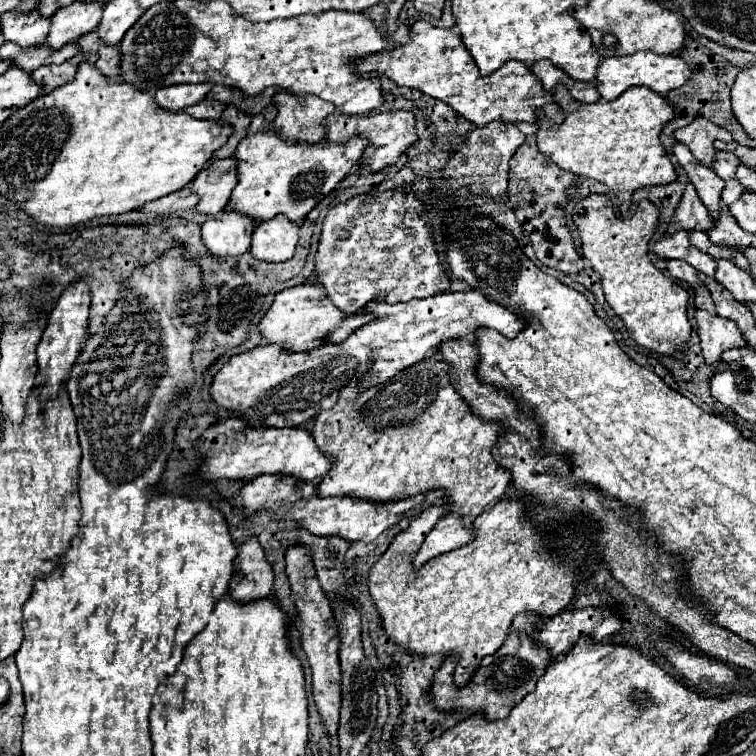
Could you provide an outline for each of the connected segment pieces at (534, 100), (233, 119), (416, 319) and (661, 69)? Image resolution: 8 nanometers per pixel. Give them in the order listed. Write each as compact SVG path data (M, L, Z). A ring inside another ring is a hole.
M424 20L414 22L412 40L408 44L398 46L384 56L380 70L398 86L416 88L432 98L446 102L462 118L476 126L488 124L492 120L514 124L536 122L536 110L552 102L552 94L544 90L542 82L526 64L510 60L490 76L482 76L456 28L442 30Z
M228 105L224 110L224 114L222 114L222 120L226 120L226 122L230 122L230 124L234 126L234 134L230 136L228 144L214 154L212 160L224 158L224 156L232 156L232 154L236 152L238 142L240 142L240 140L246 136L246 132L248 132L248 126L250 126L250 122L252 122L252 116L246 114L246 112L242 112L242 110L236 110L233 105Z
M478 290L446 292L398 304L370 302L360 312L372 312L376 314L376 320L360 326L342 344L322 344L322 348L306 352L292 352L280 344L266 344L232 356L216 374L210 388L214 402L232 410L240 418L246 418L252 426L294 428L312 420L320 410L332 408L340 390L350 382L358 380L360 388L386 382L426 356L434 356L440 344L474 334L478 328L498 330L506 338L516 338L526 328L522 316L488 300ZM370 356L376 356L372 370L368 364Z
M642 50L630 56L620 56L620 58L606 58L598 66L598 74L594 78L594 84L598 92L602 94L602 100L614 100L622 92L626 92L632 86L646 86L658 94L668 94L670 90L680 88L688 78L692 76L692 68L678 56L678 54L668 54L668 56L658 56L650 50Z

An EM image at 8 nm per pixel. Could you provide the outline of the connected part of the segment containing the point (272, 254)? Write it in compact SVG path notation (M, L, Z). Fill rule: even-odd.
M286 216L260 222L252 236L252 256L264 262L286 262L294 256L300 226Z

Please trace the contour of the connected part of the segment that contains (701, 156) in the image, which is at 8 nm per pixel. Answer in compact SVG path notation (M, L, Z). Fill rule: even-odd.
M702 116L698 120L694 120L694 124L688 124L686 128L680 128L674 138L682 144L686 144L690 148L690 152L694 154L694 158L712 168L714 160L716 160L716 150L714 150L714 140L722 140L722 142L732 142L730 132L726 132L724 128L716 128L716 124L710 124L708 120L702 120Z

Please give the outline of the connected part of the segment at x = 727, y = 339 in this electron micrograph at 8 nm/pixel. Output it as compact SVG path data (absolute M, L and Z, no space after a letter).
M696 310L696 322L698 322L698 336L702 344L702 354L706 358L706 364L718 370L722 366L722 352L730 348L742 348L746 340L738 332L738 326L734 326L730 320L712 316L706 310Z

